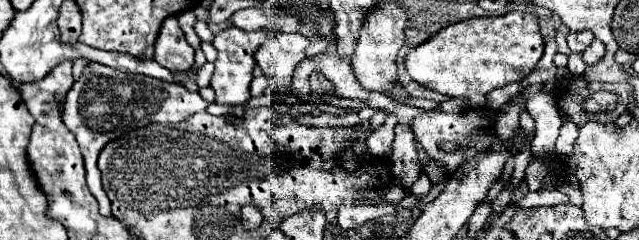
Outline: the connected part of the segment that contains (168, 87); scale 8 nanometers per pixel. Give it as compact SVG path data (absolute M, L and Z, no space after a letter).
M88 65L82 77L72 85L66 95L66 103L62 109L64 125L74 133L86 167L86 185L90 193L96 197L100 205L100 215L112 217L108 195L102 189L100 171L98 171L98 155L104 145L108 145L114 137L124 135L132 129L146 127L150 123L180 123L190 115L204 111L208 103L200 97L198 91L188 91L180 83L156 81L154 77L122 73L116 69L104 69L104 65Z

